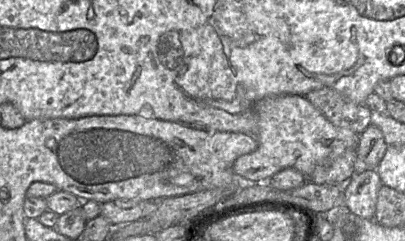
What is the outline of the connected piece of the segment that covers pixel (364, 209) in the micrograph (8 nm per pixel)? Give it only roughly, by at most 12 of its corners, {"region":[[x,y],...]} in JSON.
{"region":[[376,170],[354,174],[343,186],[343,206],[374,219],[382,185]]}

